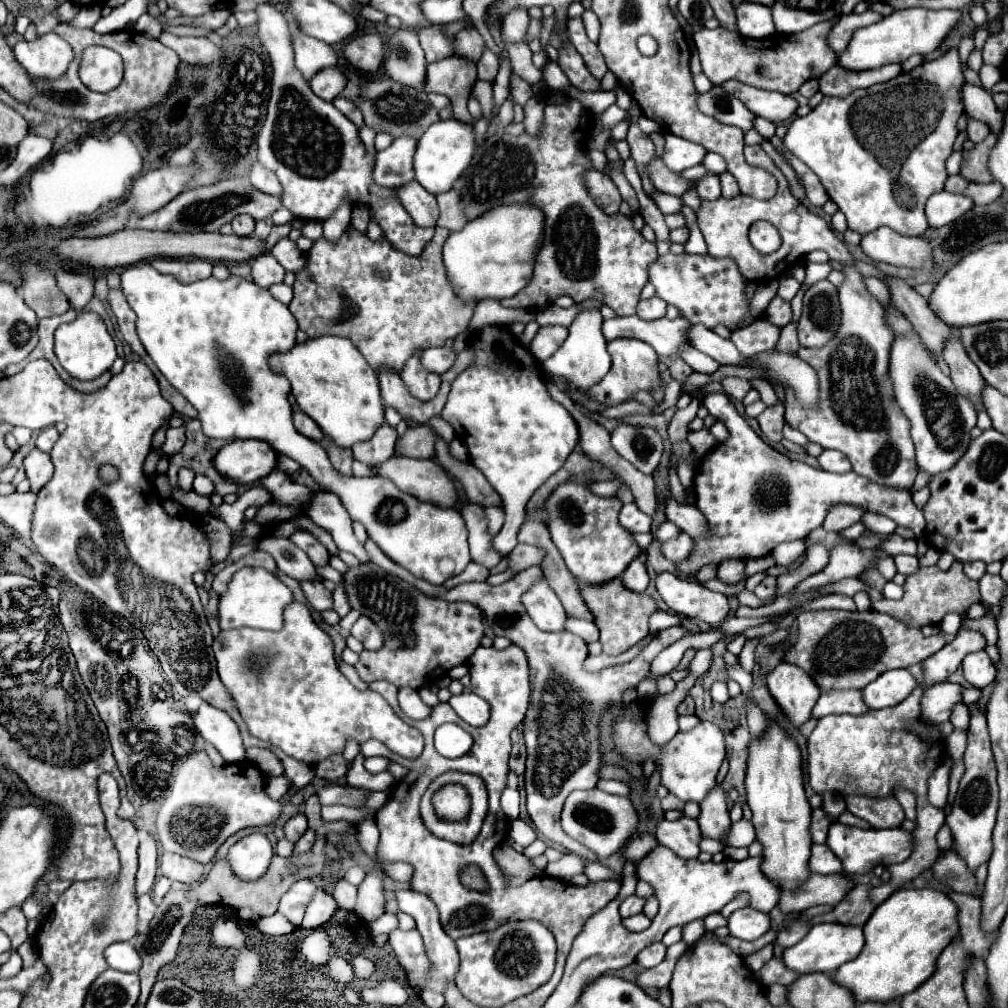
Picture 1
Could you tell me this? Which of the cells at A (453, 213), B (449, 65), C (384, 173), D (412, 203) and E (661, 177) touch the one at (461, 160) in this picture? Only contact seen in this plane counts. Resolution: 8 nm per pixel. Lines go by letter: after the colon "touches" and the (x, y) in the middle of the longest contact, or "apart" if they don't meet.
A: touches (444, 192)
B: touches (461, 122)
C: touches (412, 159)
D: touches (424, 187)
E: apart

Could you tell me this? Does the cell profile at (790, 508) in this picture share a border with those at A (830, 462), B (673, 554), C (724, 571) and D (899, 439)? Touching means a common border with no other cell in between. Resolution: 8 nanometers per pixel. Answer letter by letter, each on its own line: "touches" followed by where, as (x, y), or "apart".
A: touches (835, 472)
B: touches (690, 553)
C: touches (730, 558)
D: touches (879, 482)

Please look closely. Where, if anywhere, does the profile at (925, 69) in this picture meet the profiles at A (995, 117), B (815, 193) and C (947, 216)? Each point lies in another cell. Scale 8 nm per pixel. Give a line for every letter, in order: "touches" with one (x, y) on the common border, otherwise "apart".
A: touches (961, 97)
B: touches (807, 167)
C: touches (925, 204)

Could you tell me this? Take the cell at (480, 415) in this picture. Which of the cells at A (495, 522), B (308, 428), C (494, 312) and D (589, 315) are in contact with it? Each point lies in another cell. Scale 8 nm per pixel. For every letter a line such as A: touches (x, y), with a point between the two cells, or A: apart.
A: touches (503, 522)
B: apart
C: touches (490, 325)
D: touches (542, 369)

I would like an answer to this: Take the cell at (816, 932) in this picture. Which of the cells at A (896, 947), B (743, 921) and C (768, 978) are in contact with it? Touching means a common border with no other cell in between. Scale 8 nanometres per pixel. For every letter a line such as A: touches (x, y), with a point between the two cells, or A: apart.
A: touches (859, 952)
B: apart
C: touches (787, 967)

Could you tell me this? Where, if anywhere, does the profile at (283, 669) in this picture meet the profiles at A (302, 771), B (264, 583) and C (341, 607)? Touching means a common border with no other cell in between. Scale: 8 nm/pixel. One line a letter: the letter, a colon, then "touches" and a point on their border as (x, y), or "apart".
A: touches (294, 757)
B: touches (262, 628)
C: apart

